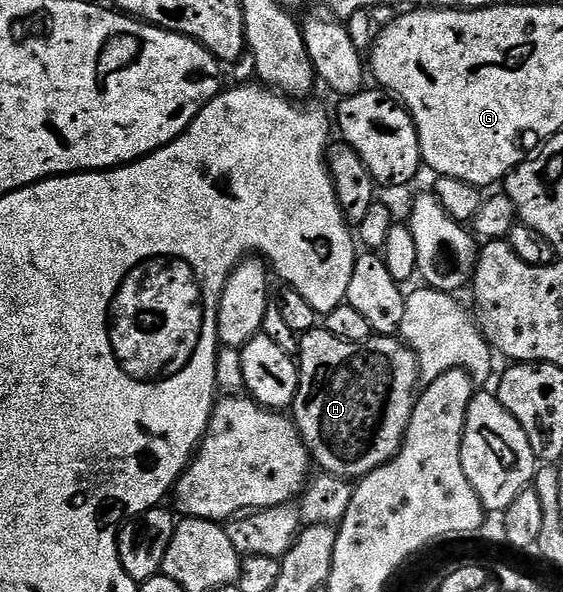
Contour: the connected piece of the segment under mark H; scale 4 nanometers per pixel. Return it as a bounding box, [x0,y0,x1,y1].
[292,326,420,482]

